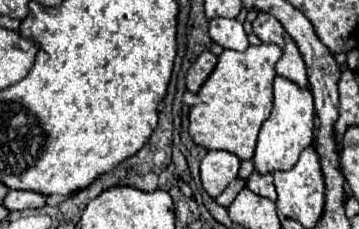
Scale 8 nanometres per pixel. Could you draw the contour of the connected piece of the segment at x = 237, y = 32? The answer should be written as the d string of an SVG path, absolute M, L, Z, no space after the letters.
M222 17L212 19L208 35L214 43L218 43L224 49L244 51L248 47L248 39L242 29L242 23L238 23L236 19L222 19Z

